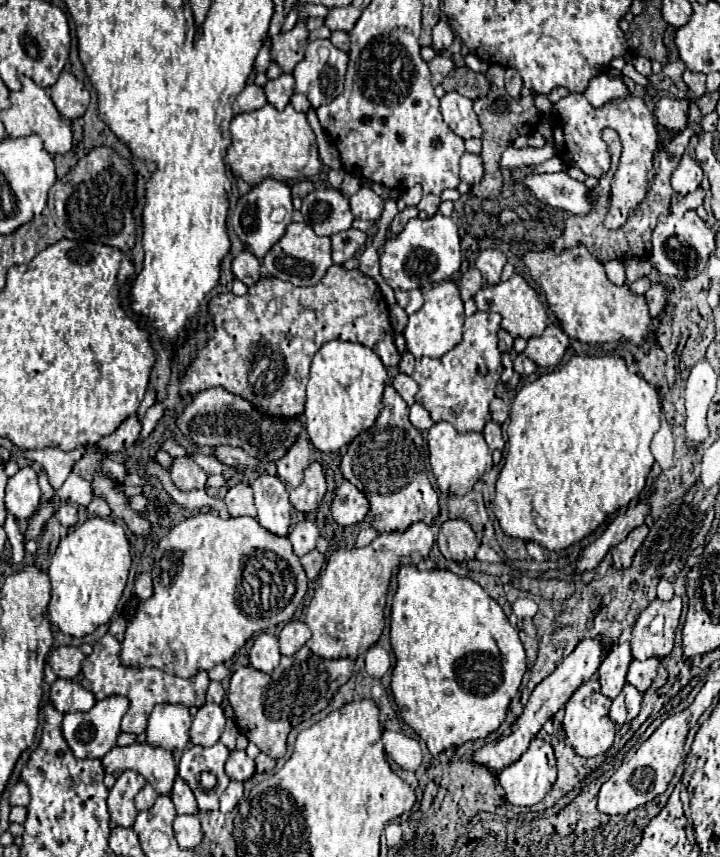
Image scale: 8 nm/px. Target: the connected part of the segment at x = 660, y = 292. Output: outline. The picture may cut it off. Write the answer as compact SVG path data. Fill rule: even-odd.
M654 284L648 292L646 292L646 300L648 300L648 308L650 308L650 316L658 318L664 314L666 302L668 302L668 288L664 284Z

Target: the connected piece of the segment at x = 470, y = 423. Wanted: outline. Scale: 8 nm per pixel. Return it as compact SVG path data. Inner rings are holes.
M476 312L464 322L464 336L458 346L442 358L416 360L414 380L420 384L416 402L422 404L434 422L450 422L456 432L482 432L490 420L490 402L502 374L502 354L498 350L500 314Z

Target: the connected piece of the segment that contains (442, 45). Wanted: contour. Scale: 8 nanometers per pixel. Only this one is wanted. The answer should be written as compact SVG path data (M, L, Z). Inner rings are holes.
M444 18L432 28L432 40L434 40L432 48L436 52L442 52L442 50L446 50L452 44L454 34L452 34L452 30L450 30L450 26L448 26L448 22Z

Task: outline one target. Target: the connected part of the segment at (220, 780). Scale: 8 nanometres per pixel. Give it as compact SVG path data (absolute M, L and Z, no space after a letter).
M216 742L210 748L192 746L180 758L178 774L192 788L202 812L218 810L218 798L230 784L230 778L224 772L228 756L230 750L222 742Z

